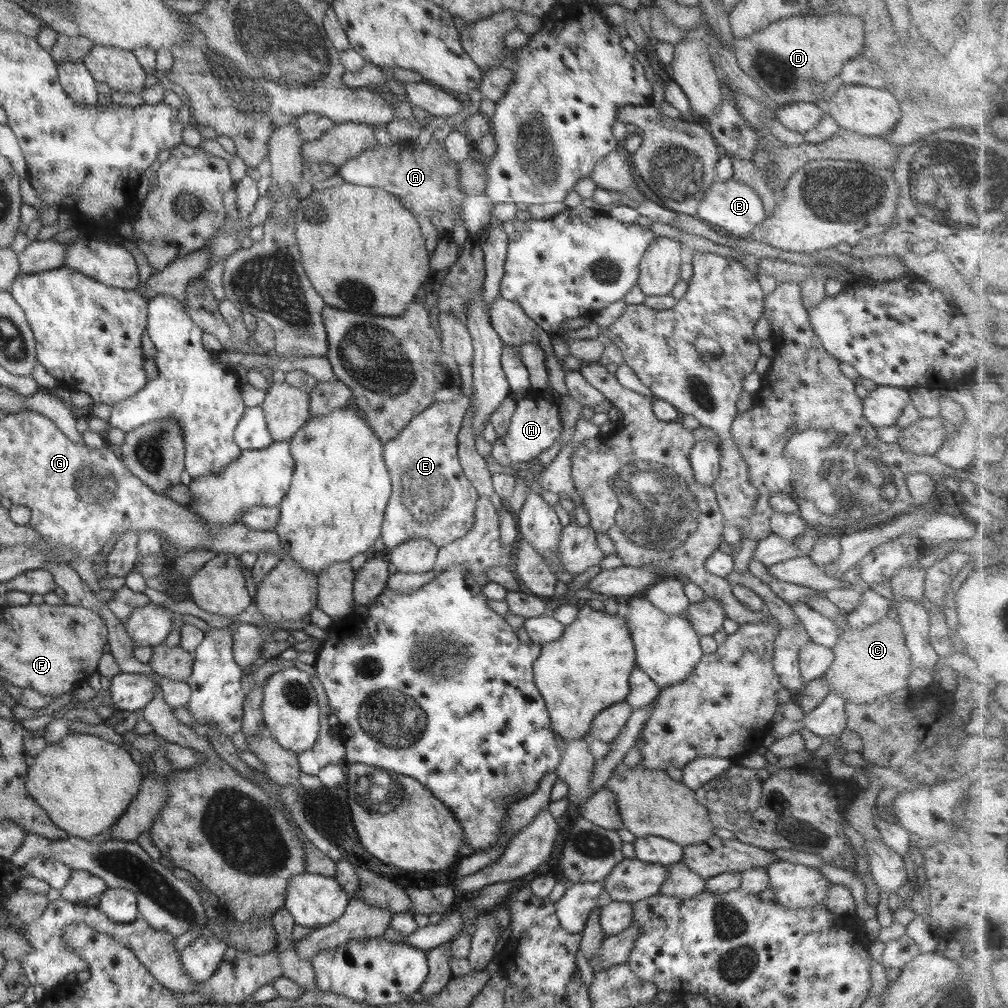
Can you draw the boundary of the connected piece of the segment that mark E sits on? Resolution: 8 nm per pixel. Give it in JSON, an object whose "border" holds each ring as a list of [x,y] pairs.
{"border":[[[463,388],[458,399],[437,402],[426,408],[406,426],[394,440],[384,443],[382,456],[391,476],[391,496],[386,506],[381,526],[381,537],[386,551],[400,546],[411,538],[427,538],[441,547],[462,538],[473,527],[474,511],[478,501],[477,490],[464,474],[457,455],[458,434],[467,410],[470,408],[469,390]]]}

